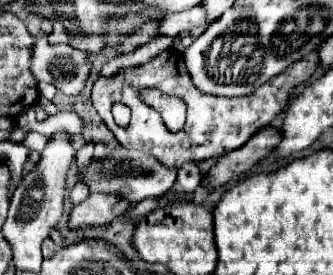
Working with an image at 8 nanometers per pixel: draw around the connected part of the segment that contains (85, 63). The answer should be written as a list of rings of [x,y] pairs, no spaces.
[[[45,36],[35,38],[35,48],[33,48],[33,60],[31,60],[31,72],[37,78],[37,82],[47,82],[59,88],[67,96],[79,96],[81,90],[85,88],[85,82],[91,74],[93,62],[87,52],[75,50],[69,44],[49,44]]]

